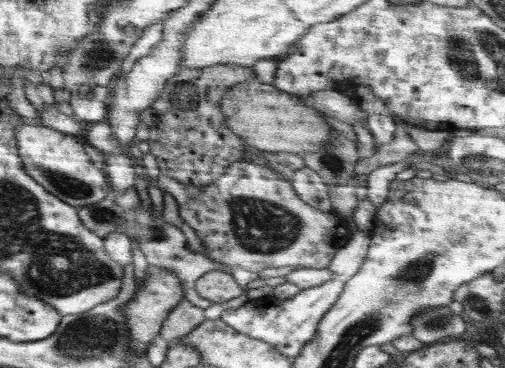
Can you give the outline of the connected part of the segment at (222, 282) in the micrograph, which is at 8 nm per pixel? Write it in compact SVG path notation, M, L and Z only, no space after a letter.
M221 271L205 272L197 282L194 282L193 287L201 298L216 303L226 303L247 291L233 279L231 274Z

